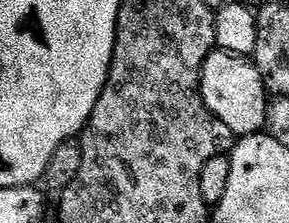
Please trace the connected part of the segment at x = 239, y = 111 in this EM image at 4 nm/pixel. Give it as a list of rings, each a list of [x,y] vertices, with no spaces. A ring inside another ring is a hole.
[[[214,49],[203,65],[203,75],[199,81],[199,90],[203,94],[203,103],[207,110],[225,124],[236,136],[260,133],[267,125],[269,95],[261,80],[261,72],[250,57],[230,54]]]

